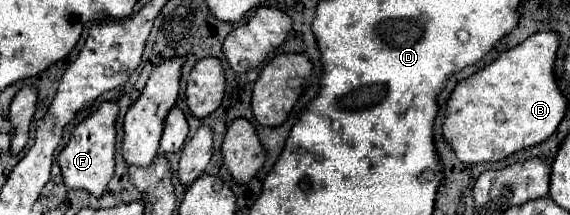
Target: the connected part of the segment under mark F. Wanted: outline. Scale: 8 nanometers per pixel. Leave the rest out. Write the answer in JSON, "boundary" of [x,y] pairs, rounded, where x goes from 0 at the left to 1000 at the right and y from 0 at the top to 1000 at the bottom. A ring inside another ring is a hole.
{"boundary":[[[202,470],[181,479],[160,544],[146,553],[139,581],[128,591],[121,665],[111,684],[111,702],[100,730],[100,758],[107,777],[111,842],[121,879],[149,879],[167,916],[177,916],[188,879],[188,851],[198,823],[202,777],[202,553],[205,553],[209,498]]]}

